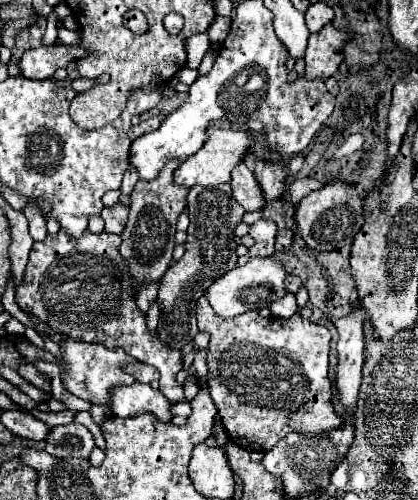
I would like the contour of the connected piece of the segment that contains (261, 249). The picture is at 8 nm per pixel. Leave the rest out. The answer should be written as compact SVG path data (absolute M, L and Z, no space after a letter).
M257 220L251 226L251 232L249 234L255 240L255 244L247 250L247 254L243 258L239 258L237 266L243 266L253 256L273 256L273 252L275 252L275 248L273 248L275 234L277 234L275 222L271 222L271 220Z

